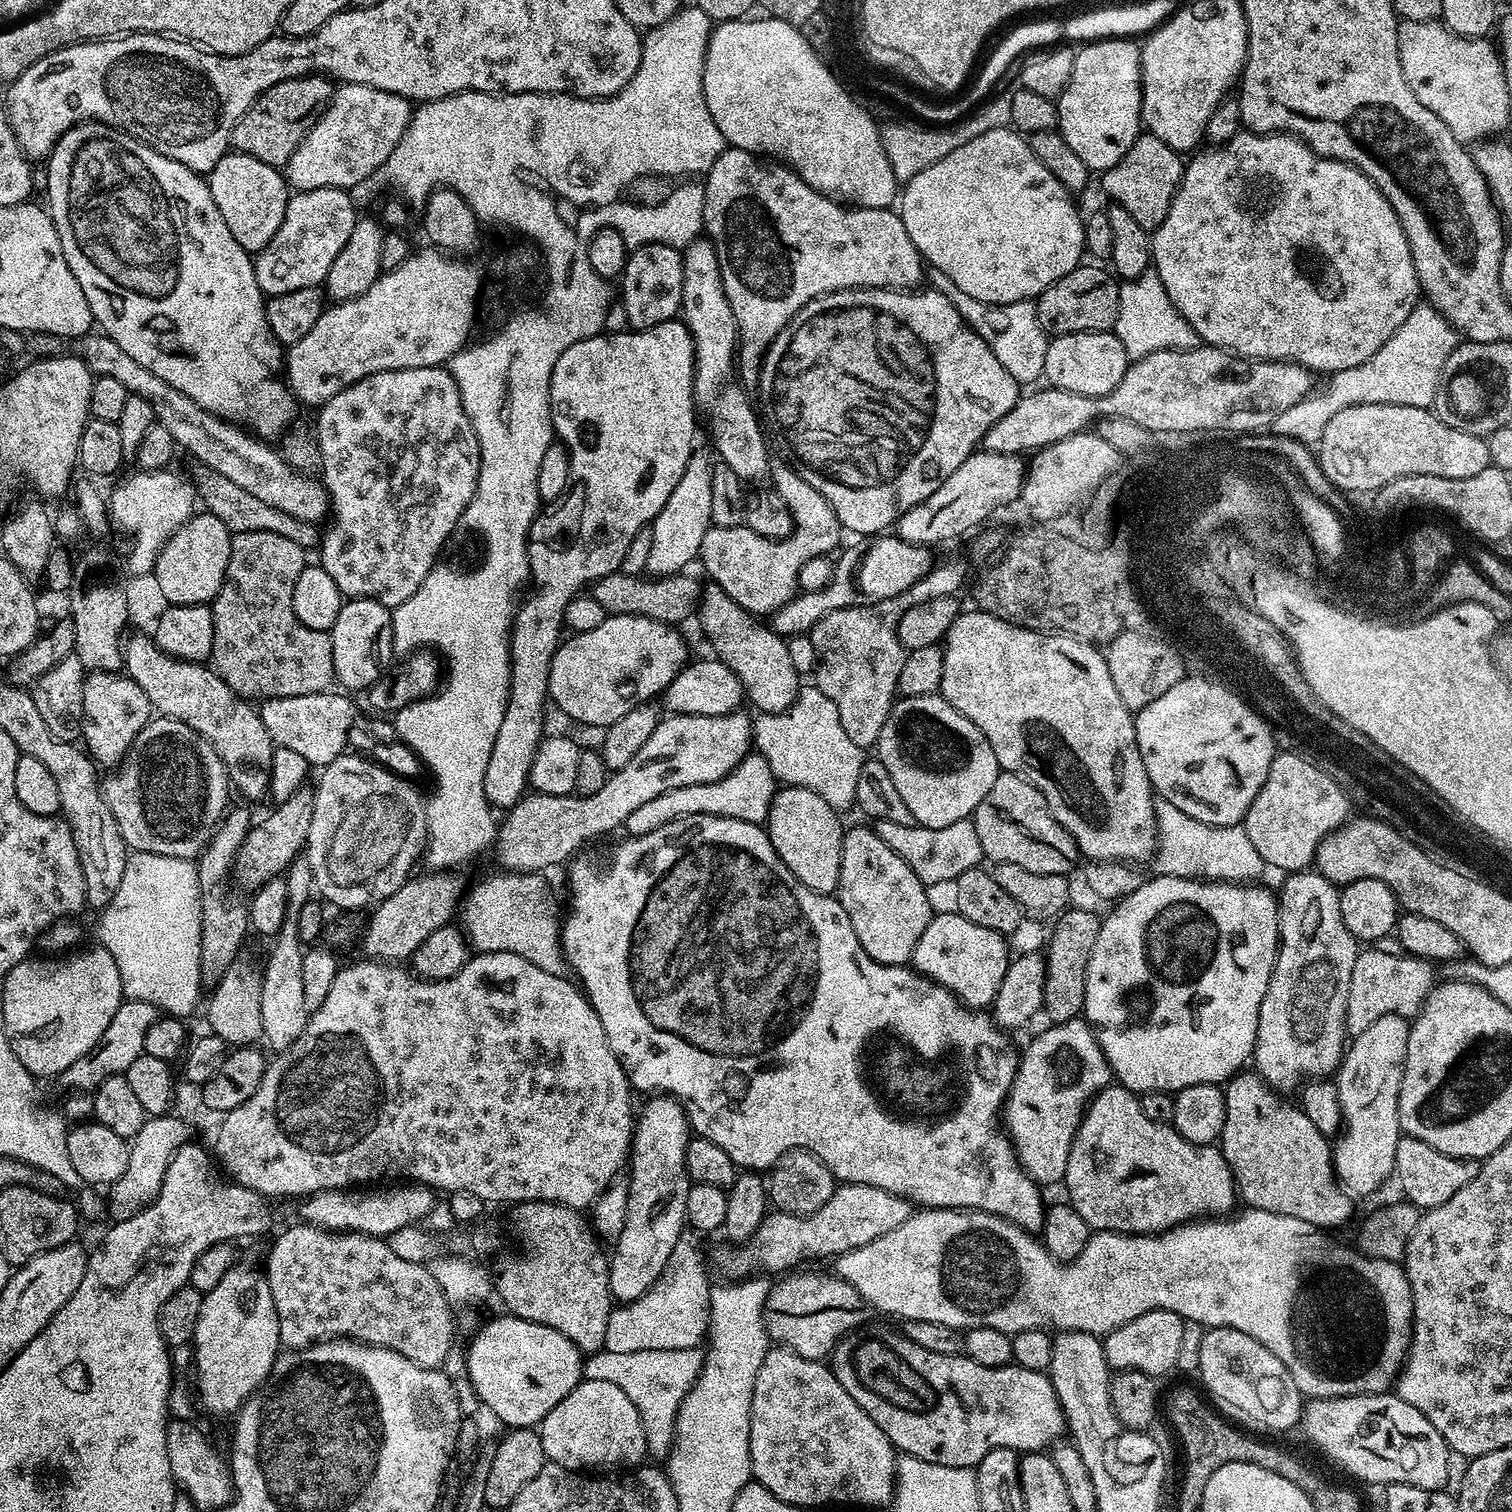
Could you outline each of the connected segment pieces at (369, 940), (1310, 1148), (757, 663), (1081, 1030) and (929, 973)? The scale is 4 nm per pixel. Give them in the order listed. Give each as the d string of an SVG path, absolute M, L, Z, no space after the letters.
M428 870L425 873L425 876L413 875L401 888L394 890L394 894L390 894L390 898L386 898L371 909L372 917L369 918L364 932L362 928L363 955L365 957L381 962L407 961L414 954L414 950L418 950L418 946L422 946L422 942L426 942L426 938L430 938L430 934L434 934L434 930L438 930L443 924L447 924L453 919L452 911L455 908L457 911L461 907L466 896L466 884L464 888L464 880L459 876L459 871Z
M1241 1070L1237 1072L1231 1080L1227 1081L1224 1088L1224 1097L1226 1098L1226 1122L1222 1126L1218 1147L1230 1166L1239 1199L1249 1208L1270 1210L1270 1214L1286 1214L1290 1218L1302 1218L1302 1222L1310 1222L1314 1227L1321 1230L1333 1230L1332 1228L1342 1227L1352 1216L1352 1203L1354 1203L1354 1200L1349 1193L1344 1191L1340 1181L1336 1179L1336 1169L1332 1166L1333 1145L1330 1143L1329 1137L1324 1136L1322 1130L1318 1130L1318 1126L1314 1126L1314 1122L1310 1122L1310 1118L1306 1118L1303 1108L1295 1103L1292 1103L1293 1105L1287 1104L1284 1101L1287 1099L1277 1092L1276 1089L1266 1084L1264 1079L1260 1077L1260 1073L1255 1070Z
M709 583L700 593L699 616L701 630L712 639L715 659L738 674L747 703L752 703L757 713L777 713L791 707L802 687L801 669L791 658L789 641L785 637L738 606L730 594L714 583Z
M1083 1018L1052 1024L1022 1048L1020 1065L1016 1068L1016 1077L1005 1100L1004 1124L1020 1159L1020 1165L1031 1180L1041 1186L1059 1185L1063 1181L1066 1162L1070 1158L1070 1146L1084 1120L1084 1113L1092 1097L1098 1095L1103 1088L1109 1087L1112 1079L1112 1068L1096 1040L1096 1033L1092 1025Z
M955 910L937 911L926 930L922 930L910 964L920 975L949 988L961 1004L973 1010L984 1010L996 999L998 986L1002 986L1002 978L1006 978L1010 963L1007 942L1004 934L978 926Z

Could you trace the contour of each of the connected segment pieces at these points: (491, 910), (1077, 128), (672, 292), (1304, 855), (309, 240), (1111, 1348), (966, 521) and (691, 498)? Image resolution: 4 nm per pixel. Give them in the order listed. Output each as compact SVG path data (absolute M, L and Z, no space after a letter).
M496 870L493 876L471 885L462 904L463 931L469 945L477 953L513 952L546 970L550 974L565 975L566 961L560 947L561 913L556 913L552 888L543 875L535 872Z
M1115 38L1099 39L1095 42L1085 43L1077 51L1074 58L1074 74L1070 74L1070 82L1066 86L1066 90L1058 97L1058 130L1066 138L1066 142L1070 142L1070 146L1074 149L1074 154L1078 154L1078 158L1082 158L1082 162L1086 162L1089 170L1096 174L1102 174L1107 168L1113 168L1122 158L1122 154L1126 154L1126 150L1130 150L1130 146L1134 146L1134 142L1142 135L1142 121L1140 119L1140 103L1142 102L1142 94L1140 93L1141 45L1139 43L1135 44L1136 42L1132 38Z
M647 244L627 253L624 270L618 277L618 300L626 306L629 329L649 328L677 319L682 302L683 261L681 249L665 244Z
M1277 751L1270 762L1270 770L1266 774L1266 782L1262 782L1262 790L1258 790L1258 798L1250 802L1250 810L1244 816L1242 826L1254 850L1262 854L1265 865L1269 869L1281 868L1281 873L1291 874L1305 871L1315 861L1318 846L1336 828L1341 828L1349 819L1348 800L1332 776L1319 764L1311 764L1304 756L1295 756L1292 752Z
M343 188L306 190L289 195L286 218L282 218L282 226L278 226L278 234L270 238L270 246L263 248L254 260L258 286L264 291L265 297L271 298L278 294L290 294L294 290L323 285L330 266L334 266L334 258L338 258L342 246L346 246L346 241L350 239L350 230L354 230L358 219L356 212L358 212L357 204Z
M1150 1310L1103 1337L1106 1362L1116 1372L1142 1370L1146 1374L1163 1378L1168 1371L1173 1371L1178 1362L1178 1350L1182 1347L1184 1319L1170 1310Z
M977 450L954 470L946 479L940 481L938 490L930 494L918 506L906 510L894 525L895 535L901 536L911 544L937 546L947 540L956 540L976 528L987 516L995 514L999 508L1007 506L1011 500L1019 501L1024 491L1026 460L1023 455L998 454Z
M700 450L693 451L686 462L686 470L682 470L682 478L678 478L678 486L674 486L670 498L666 498L666 506L662 506L662 510L658 510L658 514L652 519L652 541L647 571L653 577L683 573L687 569L687 564L699 557L702 538L706 538L706 530L713 527L710 490L714 460L711 455L709 456Z

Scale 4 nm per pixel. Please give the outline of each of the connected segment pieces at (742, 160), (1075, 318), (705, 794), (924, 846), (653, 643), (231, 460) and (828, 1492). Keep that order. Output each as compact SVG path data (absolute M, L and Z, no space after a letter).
M725 147L724 153L710 166L710 174L704 183L704 232L711 240L718 254L718 266L722 274L722 286L726 290L726 298L730 302L730 310L734 310L734 318L738 329L738 380L741 385L755 385L760 379L760 370L764 362L764 353L768 351L774 339L787 324L814 298L825 296L847 288L899 288L912 290L925 279L926 261L921 256L918 246L910 242L910 234L906 234L906 226L902 222L899 211L892 208L857 208L845 206L831 196L824 196L807 184L797 172L768 158L761 158L741 148Z
M1092 262L1081 263L1080 267L1058 278L1058 282L1051 284L1043 294L1036 297L1034 303L1038 310L1038 322L1049 337L1079 332L1110 332L1115 329L1120 284L1107 267L1088 263Z
M749 754L738 767L730 770L726 778L718 782L706 782L694 786L678 786L678 790L666 790L666 794L658 794L658 798L645 802L626 818L622 825L629 837L650 834L670 822L683 816L725 816L738 818L742 822L763 825L768 819L768 811L778 791L778 783L771 773L766 758L759 754Z
M971 819L950 822L950 826L941 828L921 828L919 826L898 826L898 822L877 820L875 832L918 874L918 878L926 886L932 884L951 885L960 875L971 868L980 868L984 860L982 842L978 842L978 830L972 825Z
M632 613L608 615L602 626L569 635L552 656L548 683L551 703L560 707L562 715L569 716L580 724L589 724L597 730L609 728L614 722L618 722L618 718L622 718L622 714L630 714L630 710L638 705L659 697L684 665L689 663L688 644L680 637L680 630L671 624L655 621L652 617Z
M93 330L88 335L79 337L75 344L75 355L86 362L93 377L115 378L117 382L122 382L122 386L126 386L129 394L151 402L157 425L166 428L177 449L185 448L201 465L218 471L223 477L242 486L247 493L254 494L259 501L285 511L294 518L315 524L322 521L323 516L325 519L329 515L330 501L323 483L319 479L311 480L303 471L294 470L277 449L275 452L268 445L271 443L249 434L243 427L223 420L221 416L207 412L192 398L146 369L146 366L134 362L134 358L130 358L130 354L126 354L126 350L118 346L118 342L114 342L103 332Z
M783 1346L769 1347L754 1378L754 1398L750 1410L750 1462L752 1480L766 1486L774 1498L802 1510L823 1504L857 1504L860 1508L884 1508L896 1495L897 1449L878 1426L846 1394L842 1382L827 1363L802 1358Z

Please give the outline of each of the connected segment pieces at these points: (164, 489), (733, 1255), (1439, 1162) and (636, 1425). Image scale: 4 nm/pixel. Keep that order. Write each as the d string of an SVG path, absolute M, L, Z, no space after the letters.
M167 467L156 471L133 470L116 489L107 497L108 515L113 525L117 524L132 539L128 548L128 568L136 576L144 576L156 566L156 556L162 546L176 531L194 515L198 508L196 487L187 475L179 476Z
M841 1183L830 1202L808 1216L769 1211L758 1226L754 1242L724 1246L720 1252L720 1268L728 1278L748 1278L760 1268L765 1268L760 1269L765 1273L784 1274L803 1265L800 1264L803 1260L816 1260L819 1256L835 1258L850 1250L858 1250L858 1246L866 1246L866 1242L874 1242L874 1238L882 1238L882 1234L898 1230L902 1222L910 1219L913 1211L911 1200L890 1194L878 1186Z
M1407 1134L1401 1135L1397 1148L1394 1150L1394 1180L1400 1183L1404 1191L1403 1199L1414 1205L1417 1210L1427 1210L1434 1206L1442 1206L1447 1202L1466 1182L1477 1176L1481 1161L1463 1160L1450 1154L1442 1154L1442 1150L1434 1150L1426 1142Z
M581 1379L579 1386L570 1390L570 1394L546 1414L538 1431L545 1457L560 1468L592 1470L588 1468L608 1468L611 1464L624 1463L636 1466L643 1461L640 1459L648 1456L642 1418L638 1418L634 1402L611 1382Z

